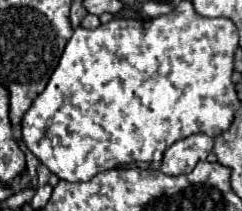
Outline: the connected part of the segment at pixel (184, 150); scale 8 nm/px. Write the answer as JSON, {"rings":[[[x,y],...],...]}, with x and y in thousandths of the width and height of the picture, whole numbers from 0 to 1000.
{"rings":[[[810,630],[769,659],[744,659],[678,725],[661,810],[686,829],[785,820],[826,754],[843,763],[860,744],[860,725],[876,716],[876,687],[884,687],[884,659],[843,630]]]}

